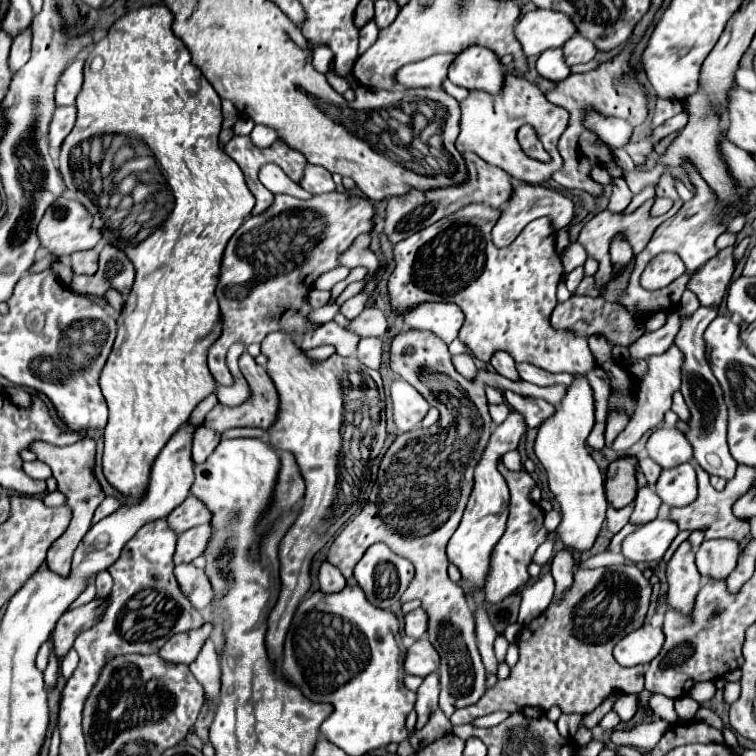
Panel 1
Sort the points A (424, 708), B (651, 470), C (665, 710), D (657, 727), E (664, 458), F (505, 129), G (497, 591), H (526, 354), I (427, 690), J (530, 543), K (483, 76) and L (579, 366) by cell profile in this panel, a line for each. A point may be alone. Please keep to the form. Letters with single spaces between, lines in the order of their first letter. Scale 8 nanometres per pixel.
A I
B
C
D
E
F
G J
H L
K

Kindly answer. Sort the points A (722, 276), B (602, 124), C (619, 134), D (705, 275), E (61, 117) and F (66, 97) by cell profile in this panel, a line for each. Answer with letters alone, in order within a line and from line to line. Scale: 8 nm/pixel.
A D
B C
E
F

